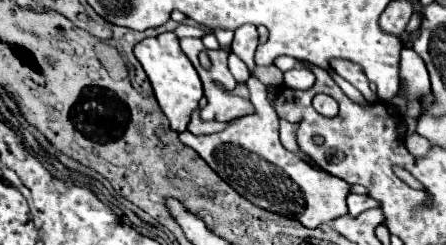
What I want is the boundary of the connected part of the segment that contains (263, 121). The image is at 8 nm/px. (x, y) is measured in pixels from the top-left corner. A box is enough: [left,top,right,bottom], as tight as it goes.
[179,25,349,229]

